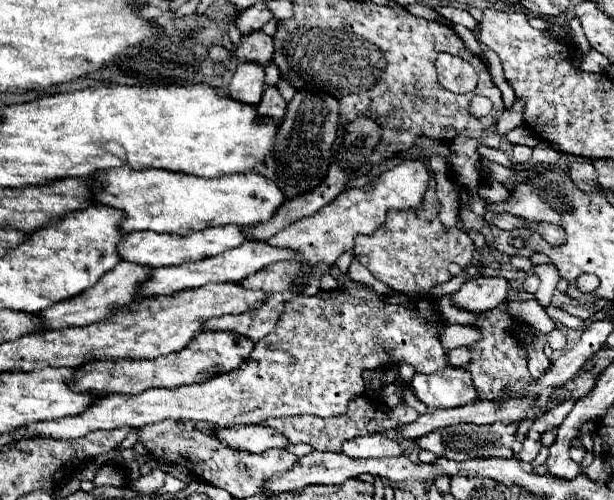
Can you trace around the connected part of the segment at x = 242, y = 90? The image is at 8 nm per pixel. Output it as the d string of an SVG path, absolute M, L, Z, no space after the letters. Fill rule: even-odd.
M244 61L238 65L232 81L230 81L230 91L228 95L232 99L240 99L242 103L258 105L262 91L264 91L264 65Z

